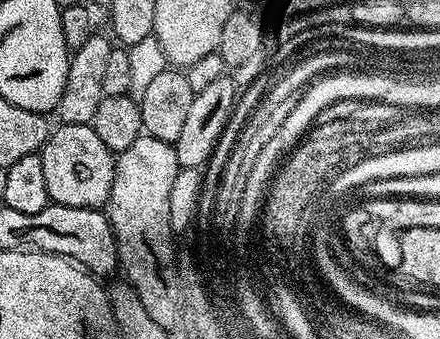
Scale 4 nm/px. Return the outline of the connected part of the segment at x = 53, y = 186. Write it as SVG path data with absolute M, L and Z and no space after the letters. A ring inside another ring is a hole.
M59 122L51 130L40 154L44 161L44 181L48 184L51 203L98 209L109 200L116 155L108 149L108 145L104 145L104 141L100 141L100 137L96 137L91 124Z

